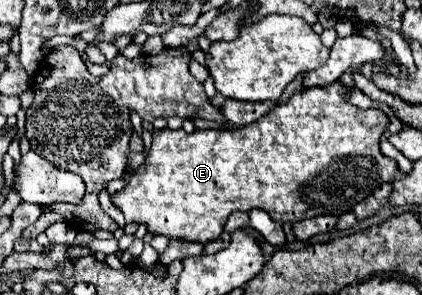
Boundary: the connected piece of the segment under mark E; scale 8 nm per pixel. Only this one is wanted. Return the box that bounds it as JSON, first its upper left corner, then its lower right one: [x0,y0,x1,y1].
[111,83,399,243]

